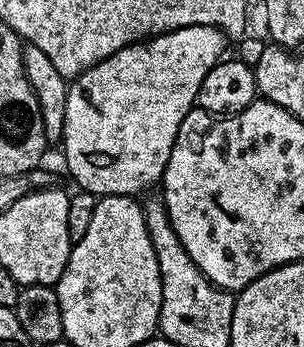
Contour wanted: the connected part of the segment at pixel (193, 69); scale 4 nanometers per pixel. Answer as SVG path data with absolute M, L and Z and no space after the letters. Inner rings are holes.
M184 27L171 33L160 33L157 37L138 42L137 45L129 45L120 51L116 51L108 59L96 63L88 71L84 71L79 77L73 78L69 82L68 107L64 107L64 131L60 148L66 152L66 169L74 176L74 181L79 190L101 195L102 197L134 197L142 193L145 189L150 189L161 182L164 171L168 167L168 159L172 155L172 147L176 143L176 135L180 131L180 123L190 114L190 110L195 108L198 100L198 92L205 76L212 71L214 65L223 60L227 38L222 36L221 29L212 27Z

